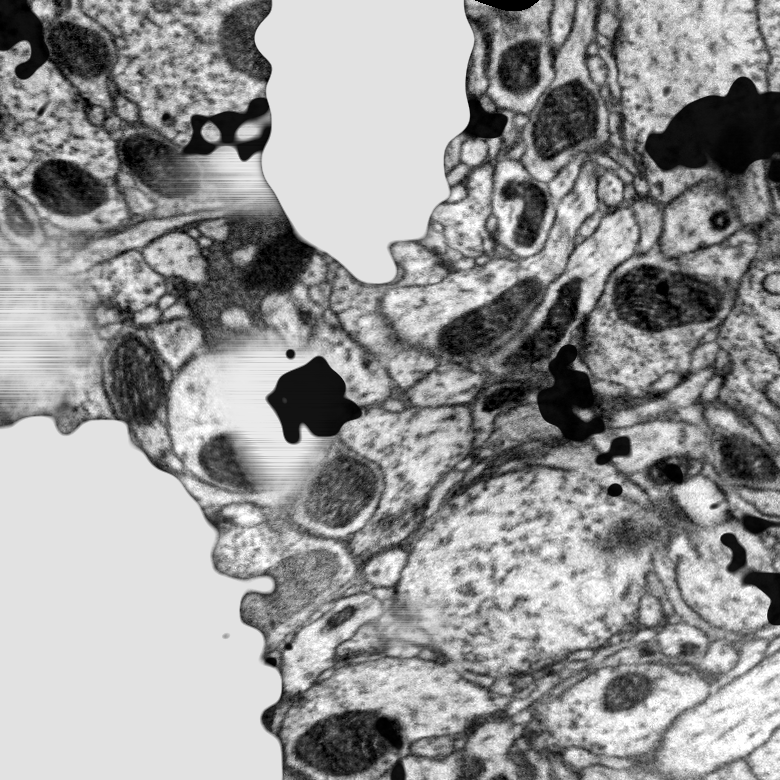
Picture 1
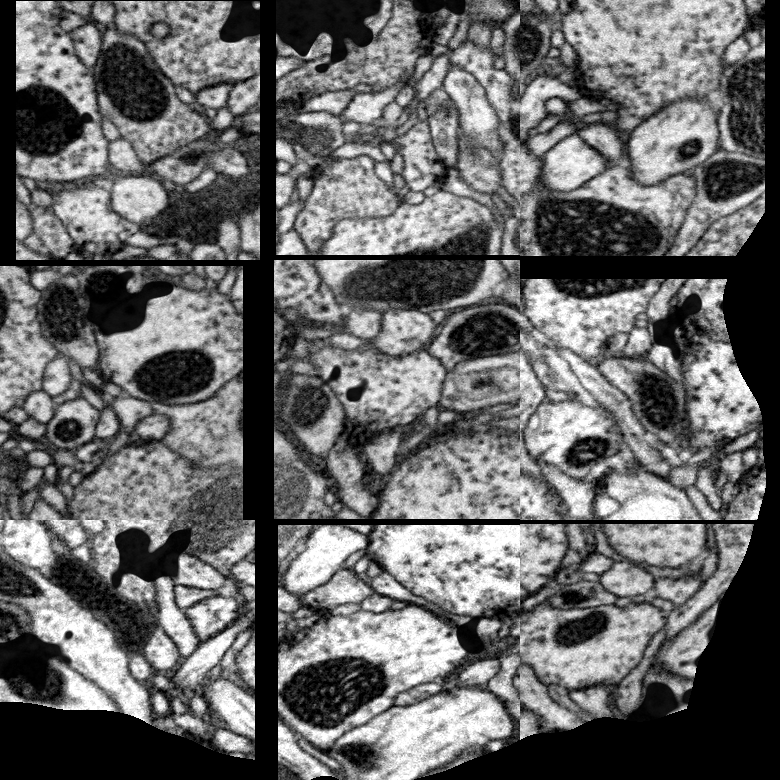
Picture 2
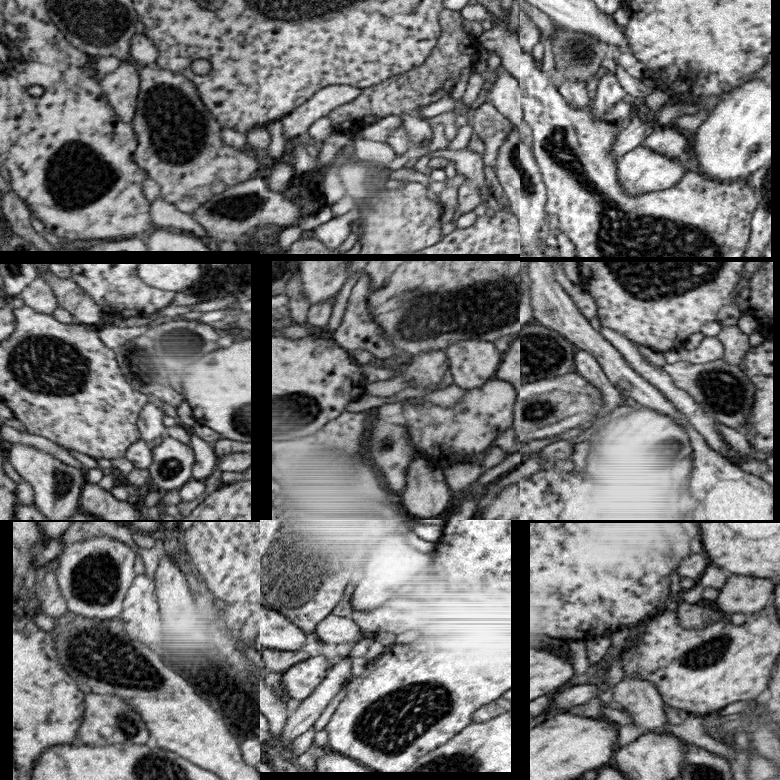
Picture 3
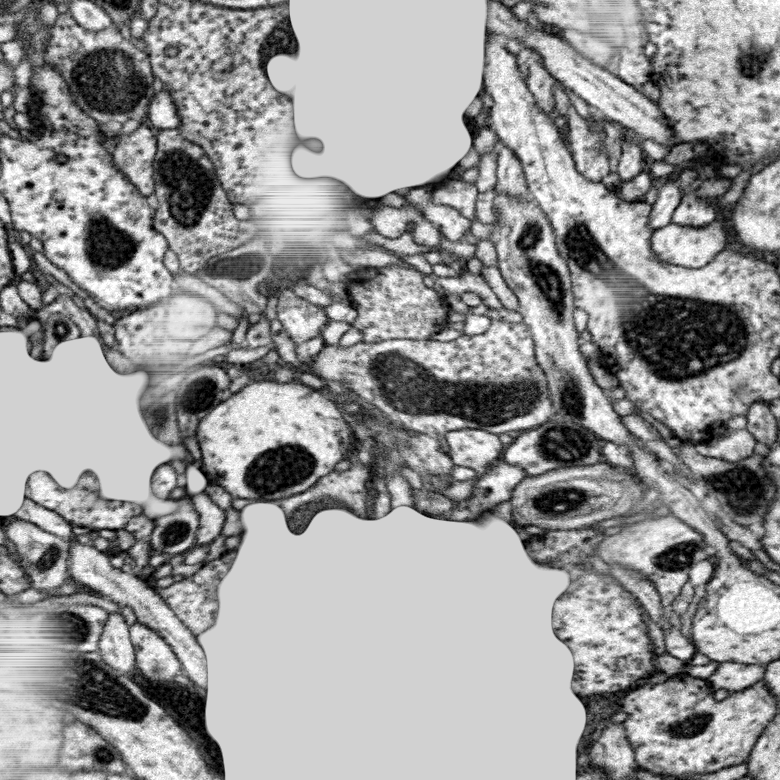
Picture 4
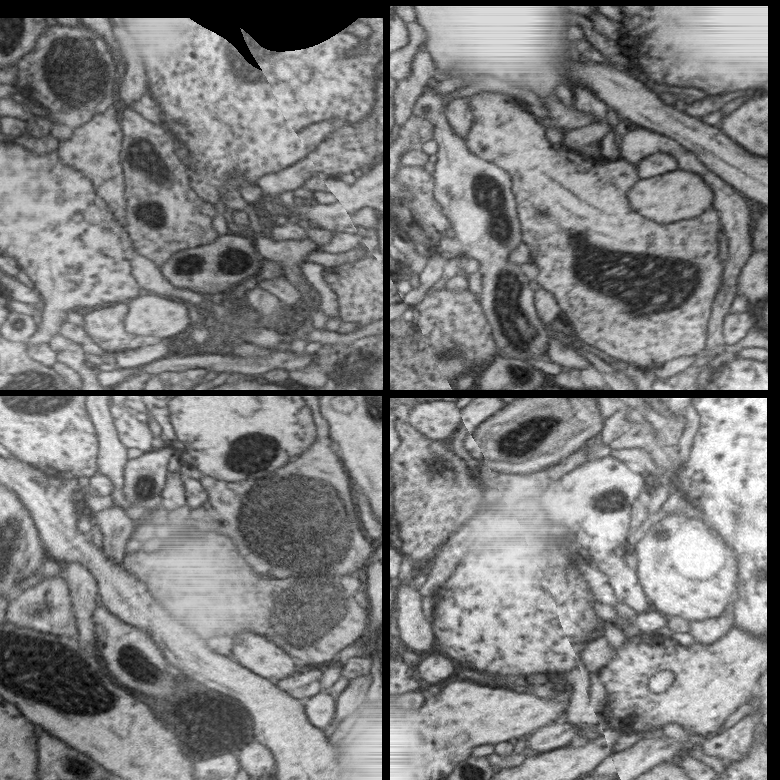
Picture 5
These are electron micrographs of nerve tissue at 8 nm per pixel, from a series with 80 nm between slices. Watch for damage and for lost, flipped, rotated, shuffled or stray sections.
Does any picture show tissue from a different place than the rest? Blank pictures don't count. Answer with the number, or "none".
none

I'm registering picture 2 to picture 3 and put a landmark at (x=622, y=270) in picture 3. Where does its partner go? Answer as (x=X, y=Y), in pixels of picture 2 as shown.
(x=554, y=244)

